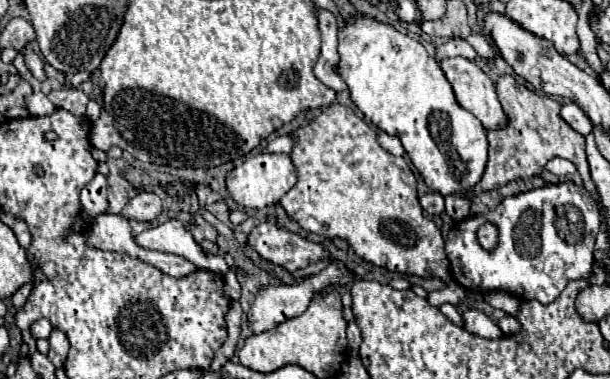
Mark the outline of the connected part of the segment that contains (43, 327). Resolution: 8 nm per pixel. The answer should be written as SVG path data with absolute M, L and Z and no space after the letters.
M42 317L42 319L38 319L38 321L30 327L30 331L32 331L32 335L34 335L36 339L48 339L48 335L50 335L50 331L52 331L52 323Z

